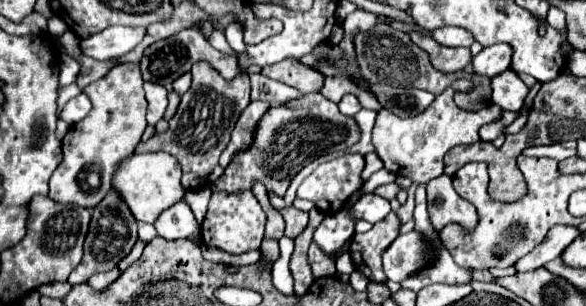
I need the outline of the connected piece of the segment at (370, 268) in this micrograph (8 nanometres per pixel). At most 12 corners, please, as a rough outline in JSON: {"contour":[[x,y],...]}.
{"contour":[[393,211],[349,245],[355,269],[383,283],[381,253],[399,235]]}

